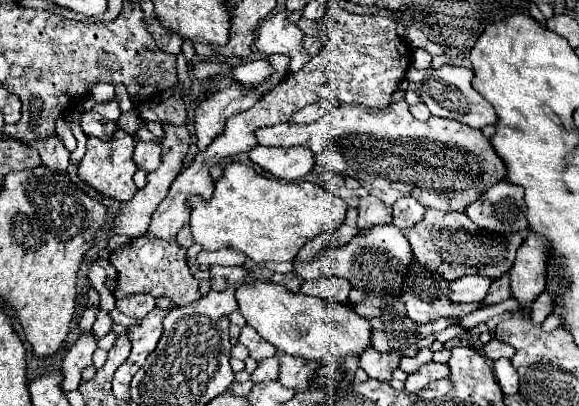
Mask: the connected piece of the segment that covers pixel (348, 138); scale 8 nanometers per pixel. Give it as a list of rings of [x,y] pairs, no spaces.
[[[402,99],[398,103],[390,103],[384,109],[364,107],[364,105],[340,105],[332,109],[328,115],[320,117],[310,125],[298,123],[278,123],[270,127],[260,127],[256,133],[258,145],[268,147],[294,147],[304,145],[314,151],[316,165],[314,173],[340,173],[350,175],[360,181],[362,187],[368,189],[380,201],[394,205],[400,197],[416,197],[424,207],[430,209],[446,209],[446,211],[464,211],[472,201],[476,201],[486,189],[490,189],[498,179],[506,177],[506,163],[494,151],[490,139],[482,135],[480,129],[472,129],[462,125],[460,121],[430,117],[428,121],[418,121],[412,117],[408,103]]]

